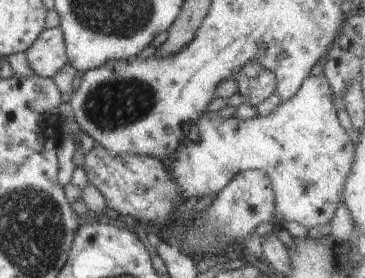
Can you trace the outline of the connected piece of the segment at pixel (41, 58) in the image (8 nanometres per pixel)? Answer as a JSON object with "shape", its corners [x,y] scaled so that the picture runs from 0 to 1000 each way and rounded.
{"shape":[[[164,97],[123,101],[66,194],[99,270],[145,277],[186,227],[173,108]]]}

